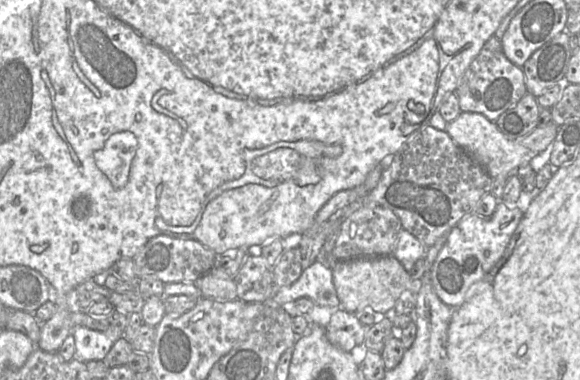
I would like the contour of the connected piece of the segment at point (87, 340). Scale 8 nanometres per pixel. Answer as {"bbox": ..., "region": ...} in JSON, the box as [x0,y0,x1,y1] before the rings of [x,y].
{"bbox":[74,326,114,362],"region":[[[74,326],[75,359],[82,362],[103,360],[114,341],[103,332],[83,326]]]}

